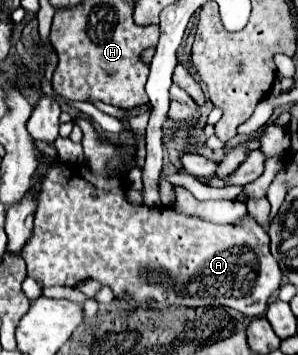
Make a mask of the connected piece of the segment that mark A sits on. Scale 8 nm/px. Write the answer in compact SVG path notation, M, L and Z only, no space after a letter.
M120 146L120 152L108 162L108 168L106 172L102 174L96 174L86 162L82 164L70 164L70 162L56 162L54 166L50 166L44 174L40 172L34 172L34 176L44 176L42 182L40 182L40 192L36 194L36 212L34 212L34 232L32 232L32 238L26 242L24 250L22 250L22 256L24 256L24 262L26 262L26 270L28 270L28 276L34 278L36 282L40 282L42 286L76 286L80 284L82 280L96 280L100 282L102 286L108 286L112 288L114 296L120 298L120 294L128 294L128 302L124 304L124 314L130 316L134 310L146 306L148 300L154 300L158 304L166 304L166 306L228 306L228 308L234 308L250 318L256 318L256 316L262 316L268 308L268 298L280 288L280 280L282 280L282 272L280 272L280 266L278 262L274 260L274 256L270 254L270 238L266 234L266 230L248 214L248 218L244 218L244 222L234 222L234 224L214 224L214 222L208 222L208 220L202 220L202 218L192 218L188 214L176 214L176 210L172 210L170 206L146 206L146 204L132 204L128 198L126 198L126 182L124 178L120 178L118 174L118 168L122 164L128 164L124 162L124 156L130 156L134 158L136 154L136 148L134 146Z

